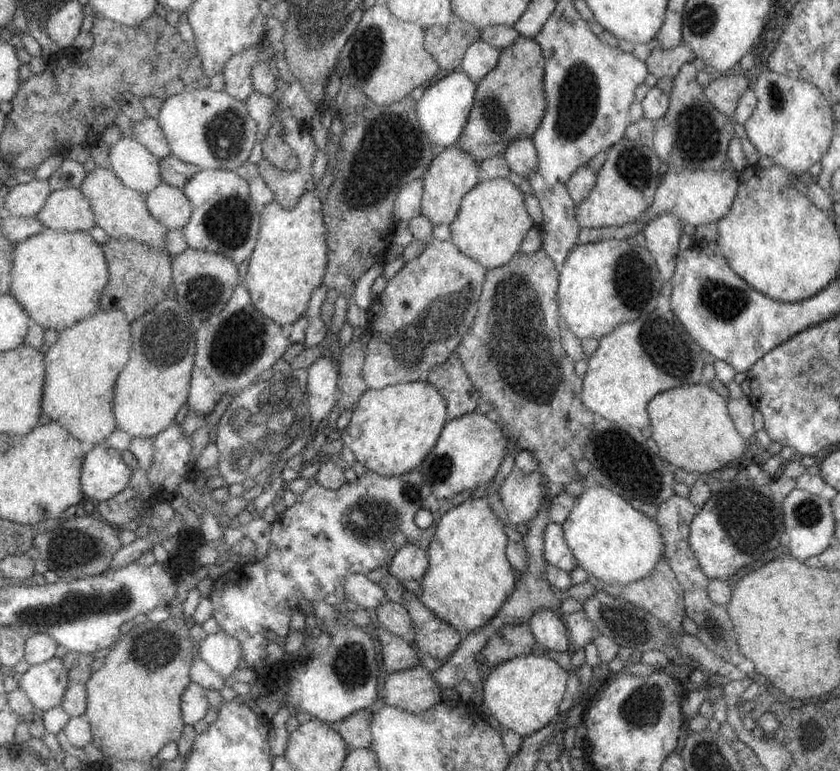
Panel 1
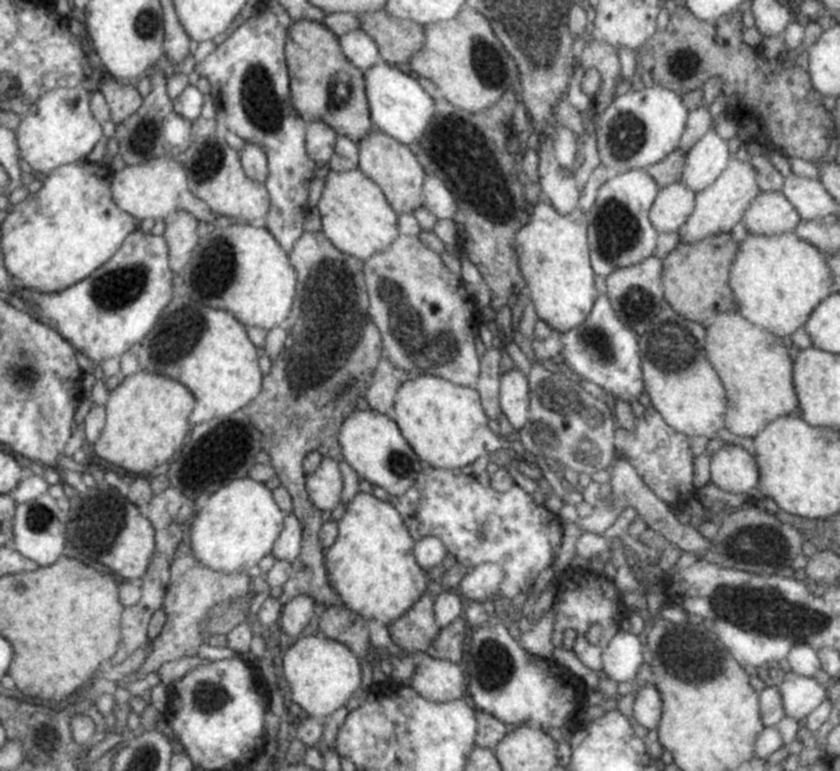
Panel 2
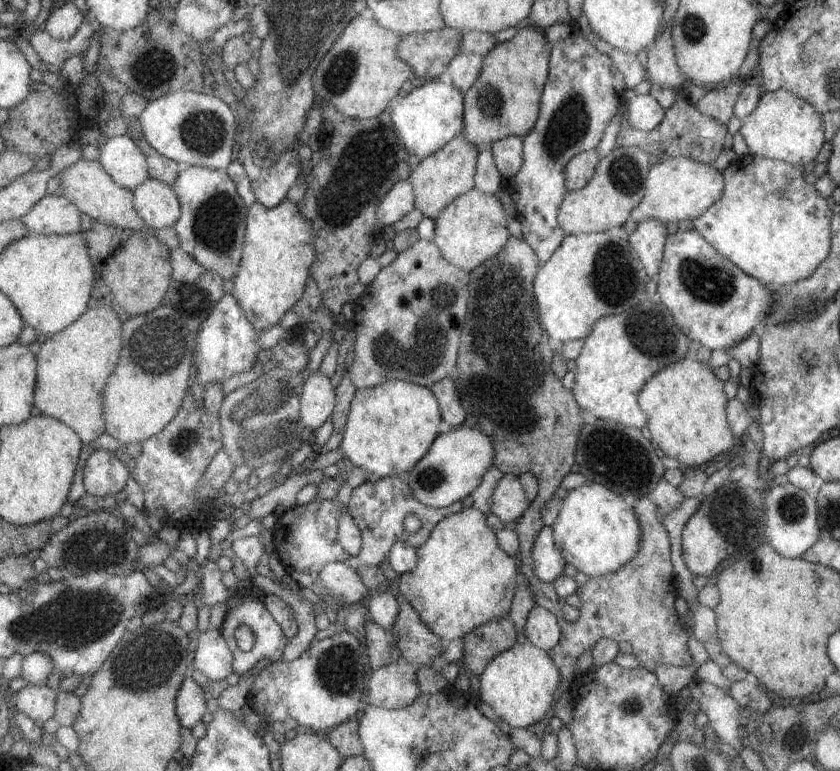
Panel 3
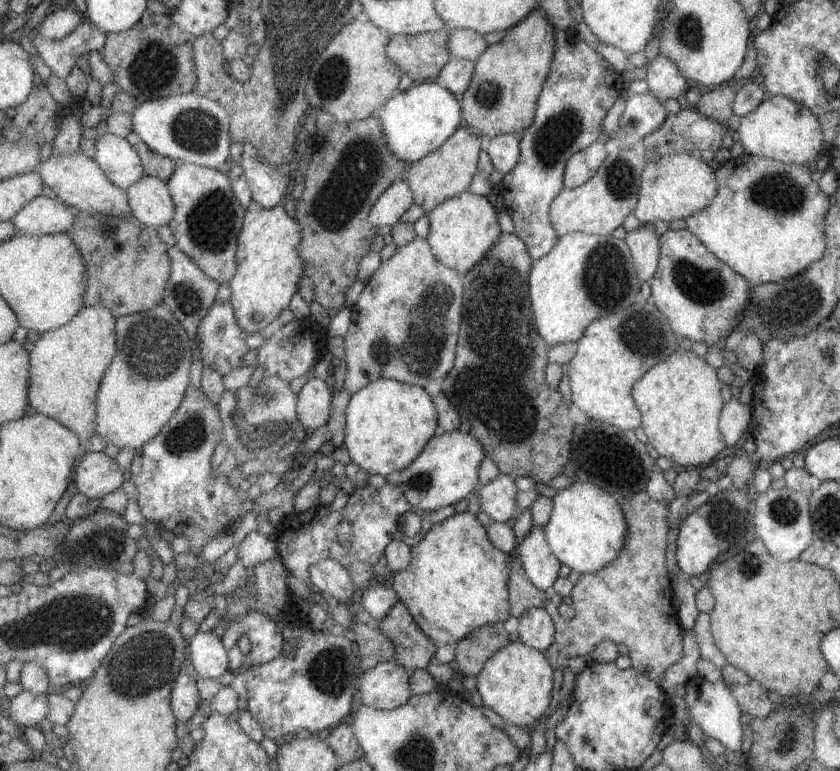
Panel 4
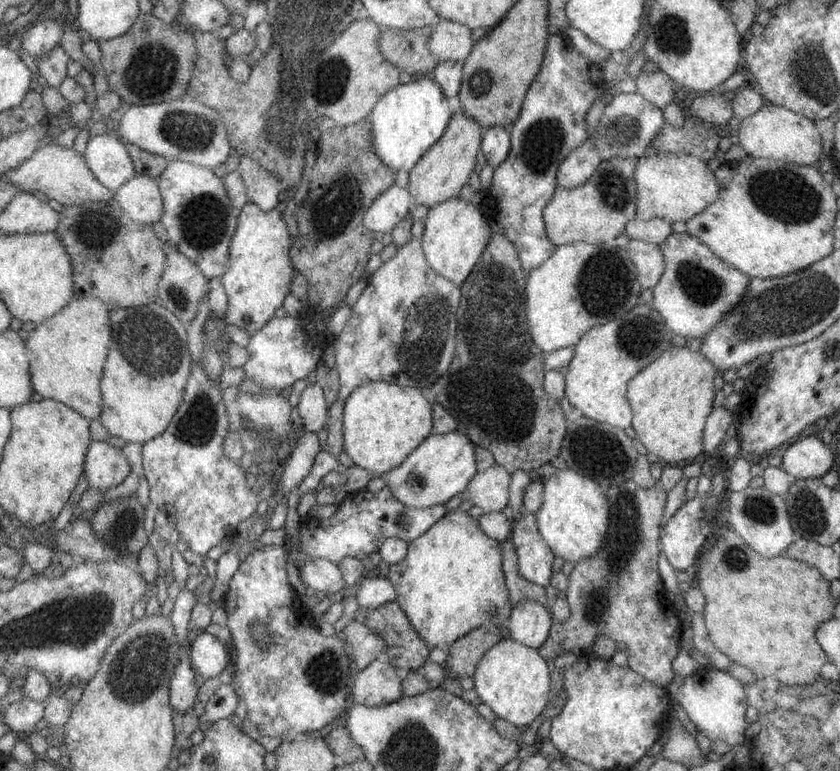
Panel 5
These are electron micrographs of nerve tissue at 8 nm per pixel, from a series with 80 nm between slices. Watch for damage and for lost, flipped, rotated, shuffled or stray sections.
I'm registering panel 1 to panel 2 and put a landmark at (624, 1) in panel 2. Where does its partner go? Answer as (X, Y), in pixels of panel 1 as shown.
(221, 0)

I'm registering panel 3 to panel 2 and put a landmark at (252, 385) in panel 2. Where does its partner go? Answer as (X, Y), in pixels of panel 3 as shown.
(587, 393)

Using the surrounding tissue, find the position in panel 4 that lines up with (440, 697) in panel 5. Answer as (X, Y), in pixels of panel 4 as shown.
(441, 698)

